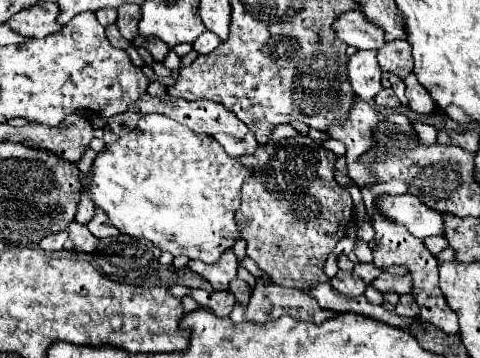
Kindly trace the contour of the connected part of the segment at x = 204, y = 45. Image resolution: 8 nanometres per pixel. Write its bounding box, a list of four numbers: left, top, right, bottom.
[192,30,220,54]

